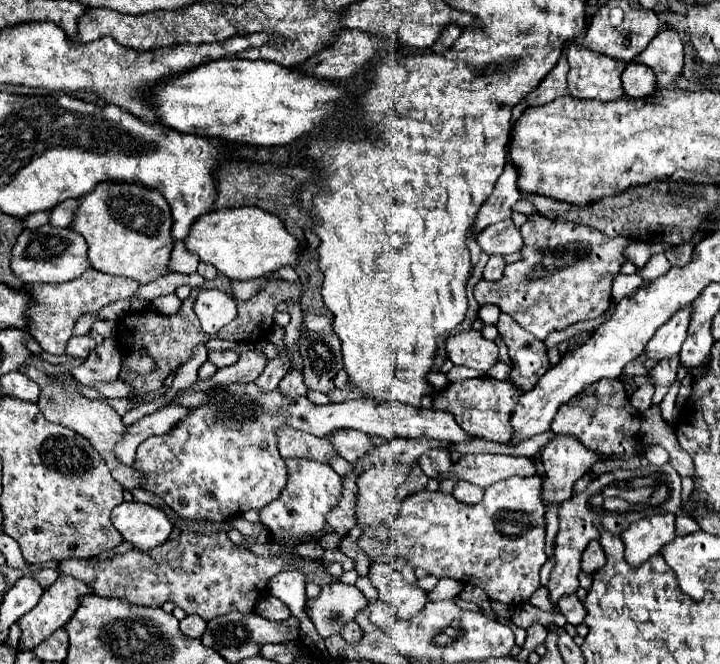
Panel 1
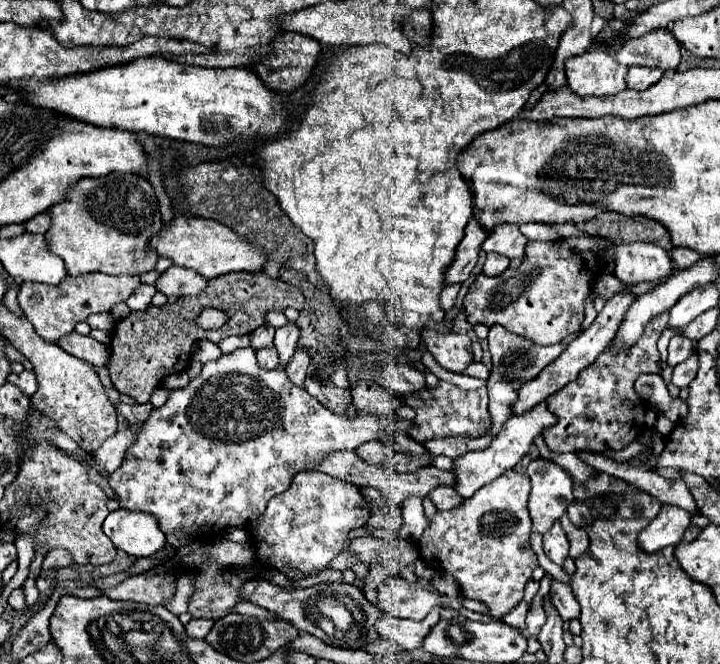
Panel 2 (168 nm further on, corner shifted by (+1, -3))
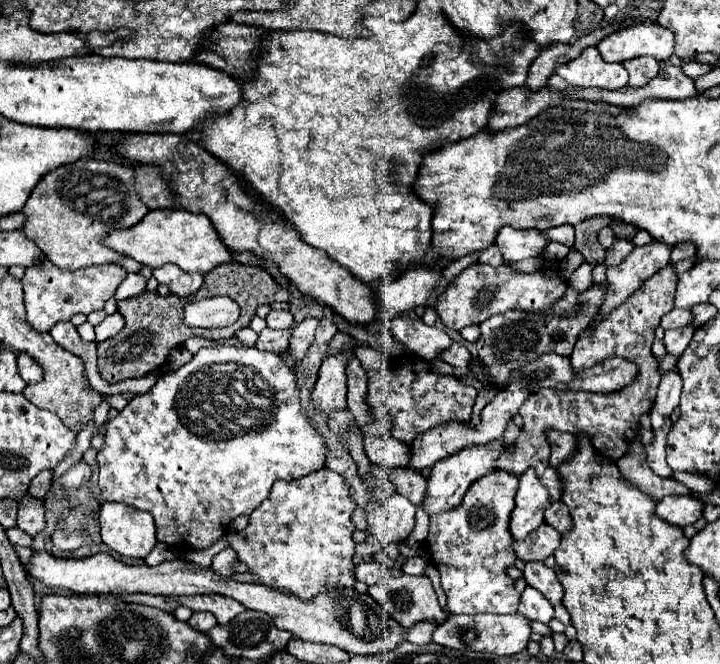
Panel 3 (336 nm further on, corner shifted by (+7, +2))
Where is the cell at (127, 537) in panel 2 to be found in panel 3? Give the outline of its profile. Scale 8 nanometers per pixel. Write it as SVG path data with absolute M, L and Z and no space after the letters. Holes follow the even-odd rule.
M102 502L100 534L102 542L120 556L144 558L156 546L156 528L150 512L140 512L126 504Z

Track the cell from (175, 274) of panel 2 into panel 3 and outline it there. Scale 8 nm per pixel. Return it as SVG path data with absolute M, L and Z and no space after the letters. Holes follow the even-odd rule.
M166 264L162 268L156 268L152 276L168 286L168 290L184 300L192 300L192 294L202 286L202 274L192 274L184 272L176 264Z

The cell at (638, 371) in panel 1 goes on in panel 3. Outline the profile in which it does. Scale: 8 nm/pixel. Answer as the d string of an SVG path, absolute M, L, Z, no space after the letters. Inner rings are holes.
M670 310L664 318L662 318L662 328L684 328L688 324L692 324L694 314L690 310Z

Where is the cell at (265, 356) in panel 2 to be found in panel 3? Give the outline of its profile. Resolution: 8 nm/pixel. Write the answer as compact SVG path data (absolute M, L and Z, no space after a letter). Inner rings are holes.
M264 328L256 340L256 348L258 350L268 350L268 352L276 352L282 354L288 348L288 336L292 334L292 328L288 332L276 332L270 328Z

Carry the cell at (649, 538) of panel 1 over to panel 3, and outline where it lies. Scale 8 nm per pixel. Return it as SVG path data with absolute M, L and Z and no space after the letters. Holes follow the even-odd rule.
M664 496L656 506L656 514L668 524L684 528L702 516L702 508L704 506L690 496Z

